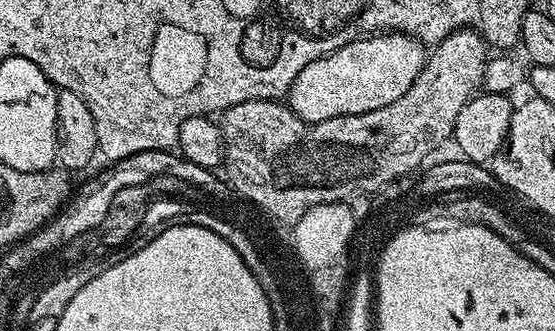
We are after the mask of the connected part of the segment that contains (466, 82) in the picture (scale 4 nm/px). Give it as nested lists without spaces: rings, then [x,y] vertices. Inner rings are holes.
[[[462,29],[456,30],[450,36],[446,36],[446,40],[435,43],[433,52],[425,61],[422,72],[416,77],[415,84],[407,90],[398,100],[394,100],[394,104],[386,104],[386,108],[378,108],[370,112],[362,112],[361,114],[347,114],[346,116],[334,116],[330,120],[322,120],[321,122],[307,122],[302,120],[288,107],[283,101],[269,100],[263,98],[262,100],[246,100],[242,104],[234,104],[229,110],[223,111],[222,117],[219,119],[218,125],[220,134],[224,137],[224,157],[222,159],[223,169],[228,169],[226,174],[227,181],[230,183],[233,191],[237,190],[241,199],[247,200],[252,206],[259,208],[263,213],[268,213],[270,217],[277,218],[280,222],[292,224],[297,215],[302,214],[308,206],[313,203],[325,202],[331,198],[344,197],[347,193],[350,184],[361,187],[362,190],[379,186],[381,182],[387,182],[389,178],[399,175],[404,177],[404,170],[409,167],[418,168],[418,164],[422,164],[429,155],[433,152],[439,151],[443,144],[443,140],[448,135],[448,131],[454,128],[454,124],[458,120],[458,112],[462,112],[462,108],[471,98],[475,98],[478,91],[483,87],[484,70],[488,67],[490,59],[490,47],[484,38],[476,30]]]

